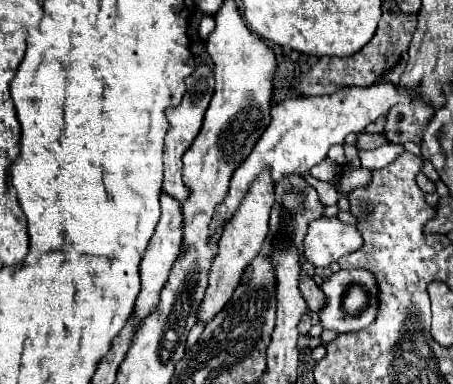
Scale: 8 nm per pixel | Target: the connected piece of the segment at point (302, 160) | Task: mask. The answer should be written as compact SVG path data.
M381 81L365 89L343 89L333 95L295 97L281 101L271 111L273 121L269 129L261 135L249 157L235 169L231 177L229 195L245 195L251 183L263 171L271 171L275 185L287 175L307 175L313 165L321 163L327 157L331 145L343 143L349 133L365 131L369 123L377 121L379 117L385 117L393 105L407 101L411 101L411 95L407 95L407 91L399 91L399 87L389 81Z

